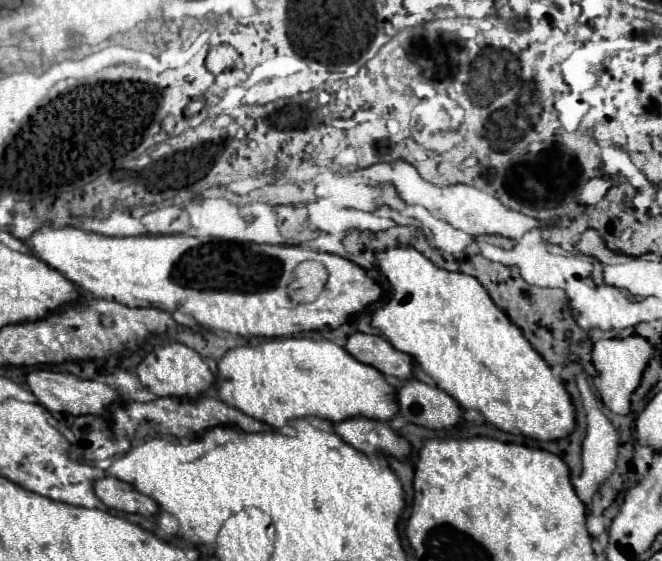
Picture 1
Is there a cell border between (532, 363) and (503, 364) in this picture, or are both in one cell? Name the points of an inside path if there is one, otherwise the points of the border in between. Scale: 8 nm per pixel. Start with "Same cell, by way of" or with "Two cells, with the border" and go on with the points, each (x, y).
Same cell, by way of (516, 358)

